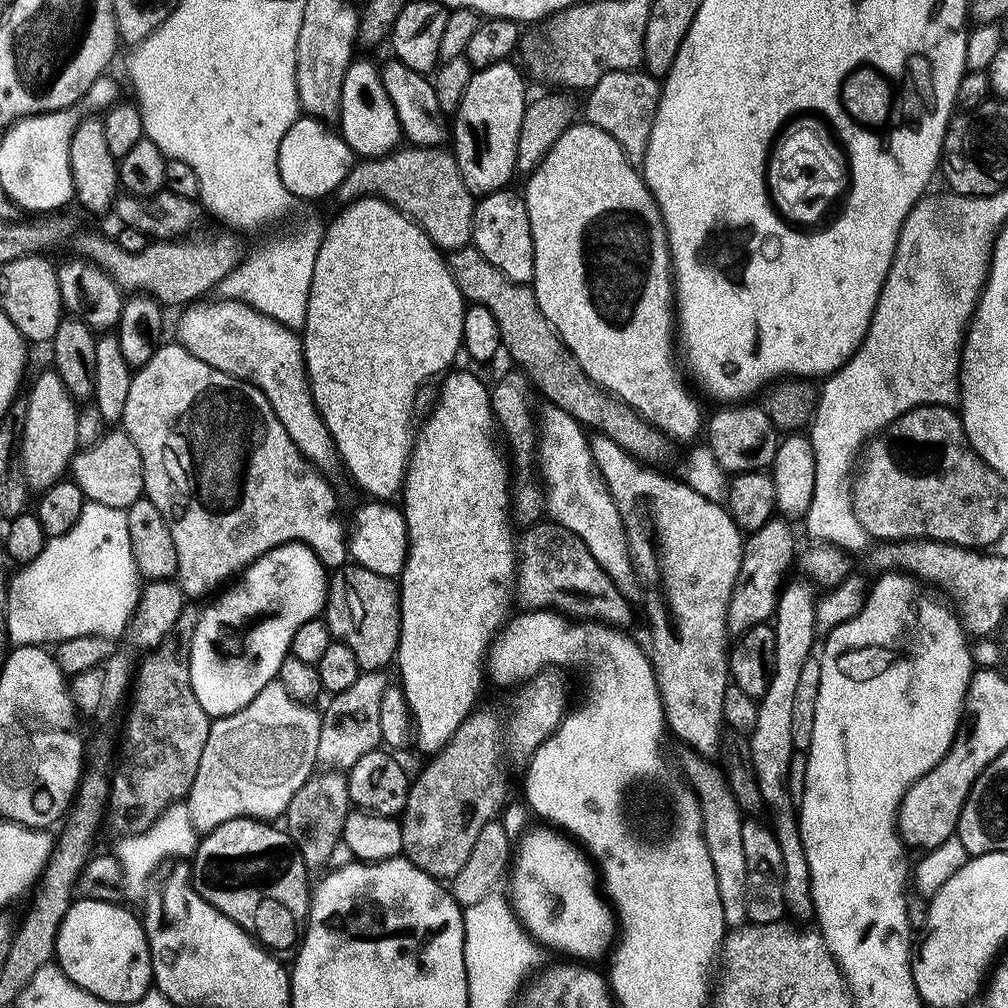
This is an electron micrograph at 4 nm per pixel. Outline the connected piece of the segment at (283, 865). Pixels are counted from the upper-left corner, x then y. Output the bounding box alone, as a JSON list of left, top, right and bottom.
[190,816,310,954]

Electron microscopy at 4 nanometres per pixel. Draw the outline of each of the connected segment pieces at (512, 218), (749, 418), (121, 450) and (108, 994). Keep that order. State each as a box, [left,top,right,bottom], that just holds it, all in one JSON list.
[[472,191,534,284],[706,402,782,476],[70,430,144,510],[54,899,153,1006]]

